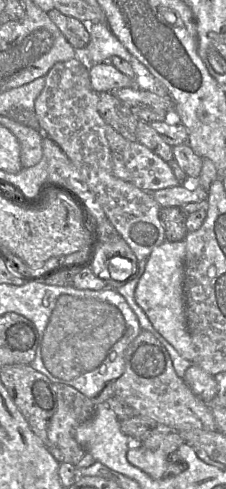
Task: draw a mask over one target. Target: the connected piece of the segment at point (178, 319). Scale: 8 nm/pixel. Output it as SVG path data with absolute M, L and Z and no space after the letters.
M185 239L177 242L165 240L152 250L145 271L135 288L134 299L147 315L153 327L176 349L179 355L193 362L196 356L188 331L183 291Z

